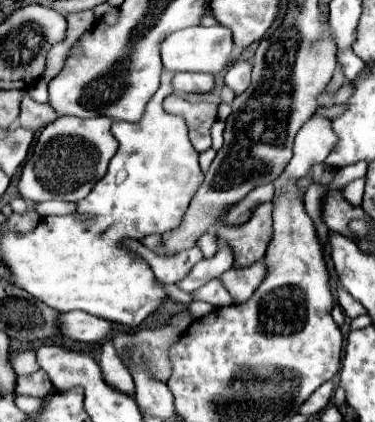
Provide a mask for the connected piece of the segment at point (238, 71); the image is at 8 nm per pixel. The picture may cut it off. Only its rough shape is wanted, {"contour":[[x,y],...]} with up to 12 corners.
{"contour":[[239,59],[225,75],[225,85],[241,95],[249,87],[251,61]]}

